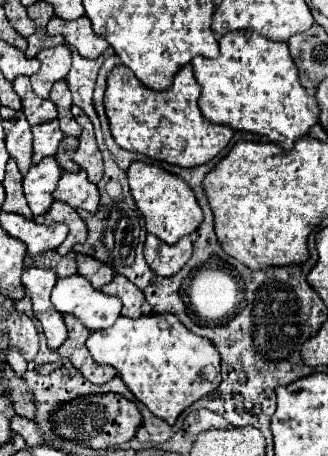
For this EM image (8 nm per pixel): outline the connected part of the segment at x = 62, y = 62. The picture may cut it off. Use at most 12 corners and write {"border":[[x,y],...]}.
{"border":[[67,45],[41,49],[41,69],[31,75],[33,93],[49,97],[51,85],[71,67]]}

